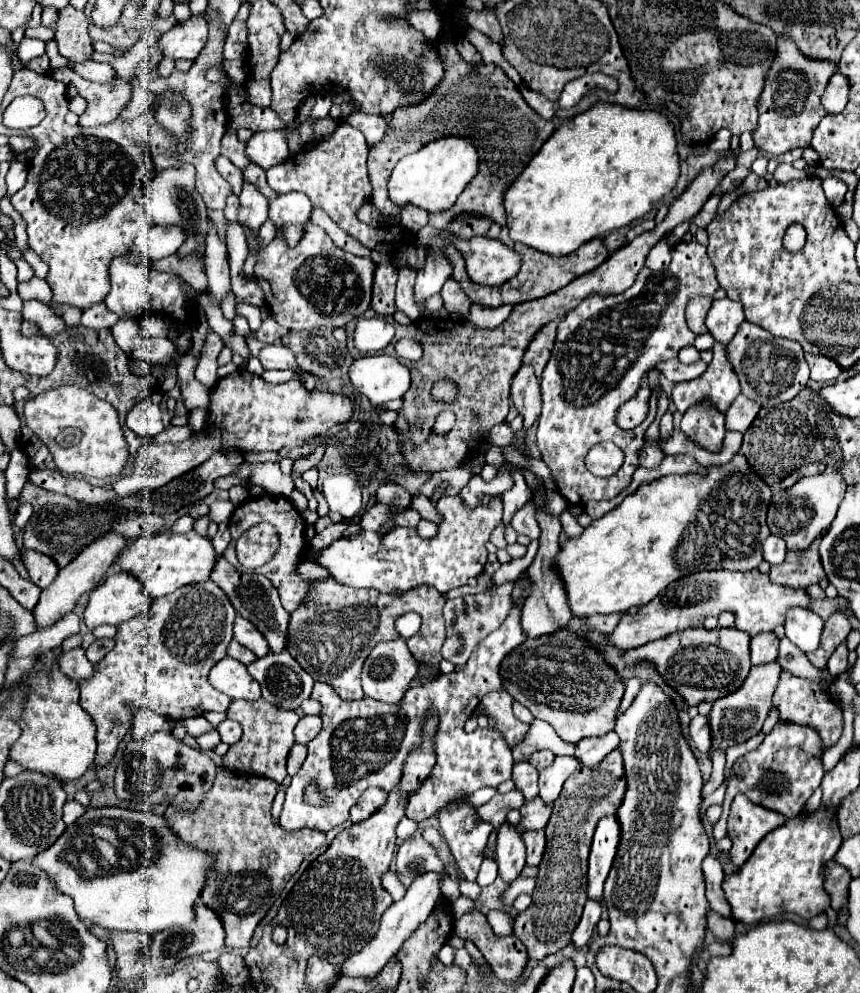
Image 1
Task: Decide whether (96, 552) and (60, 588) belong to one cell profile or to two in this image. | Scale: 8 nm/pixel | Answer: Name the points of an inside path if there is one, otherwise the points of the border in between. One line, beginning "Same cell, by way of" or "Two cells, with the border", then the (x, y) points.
Same cell, by way of (83, 574)

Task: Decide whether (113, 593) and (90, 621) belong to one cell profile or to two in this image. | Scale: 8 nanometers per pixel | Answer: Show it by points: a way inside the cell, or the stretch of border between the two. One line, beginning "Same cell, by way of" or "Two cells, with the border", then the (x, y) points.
Same cell, by way of (99, 607)

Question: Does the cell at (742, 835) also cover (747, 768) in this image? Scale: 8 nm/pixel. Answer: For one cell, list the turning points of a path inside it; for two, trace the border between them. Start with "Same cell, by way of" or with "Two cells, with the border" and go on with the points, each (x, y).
Two cells, with the border (728, 836), (731, 803), (738, 794), (746, 795), (752, 802), (762, 805), (767, 809), (777, 811), (778, 814), (785, 815), (788, 820)

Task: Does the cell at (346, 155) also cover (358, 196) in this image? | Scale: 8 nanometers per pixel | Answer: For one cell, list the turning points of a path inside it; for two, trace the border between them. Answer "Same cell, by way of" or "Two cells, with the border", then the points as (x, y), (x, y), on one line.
Same cell, by way of (352, 179), (350, 189), (360, 192)

